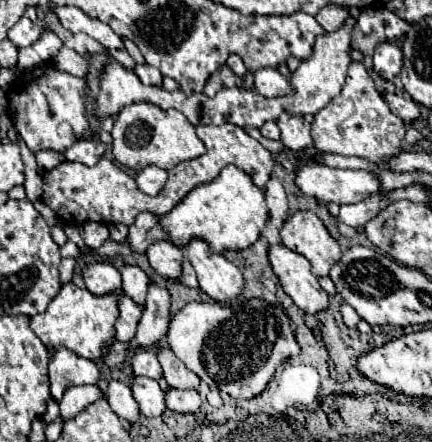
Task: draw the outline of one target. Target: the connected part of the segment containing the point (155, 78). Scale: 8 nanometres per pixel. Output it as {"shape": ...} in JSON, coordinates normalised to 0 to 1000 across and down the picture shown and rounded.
{"shape":[[[340,143],[336,147],[313,147],[308,165],[326,179],[331,192],[373,192],[373,179],[377,179],[377,170]]]}

